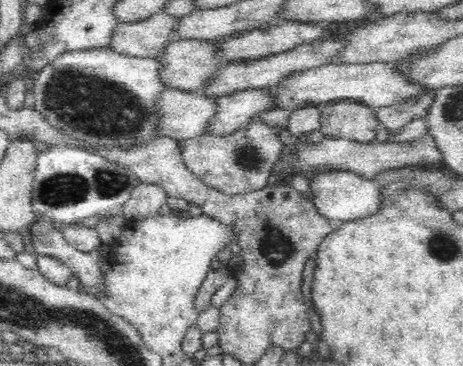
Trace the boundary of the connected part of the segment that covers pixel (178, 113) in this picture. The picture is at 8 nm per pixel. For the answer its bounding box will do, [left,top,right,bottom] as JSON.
[158,87,216,141]

